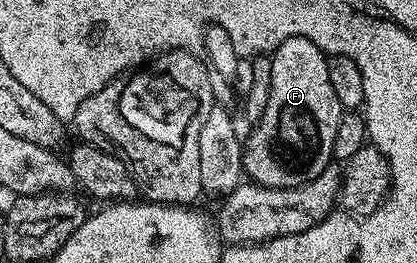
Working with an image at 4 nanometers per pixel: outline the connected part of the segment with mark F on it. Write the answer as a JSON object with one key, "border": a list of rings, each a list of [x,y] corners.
{"border":[[[290,38],[270,55],[271,83],[269,104],[258,122],[250,127],[251,135],[243,142],[243,172],[254,185],[269,188],[293,188],[321,176],[333,162],[333,140],[337,140],[337,124],[341,124],[344,108],[329,84],[328,55],[313,40]]]}

